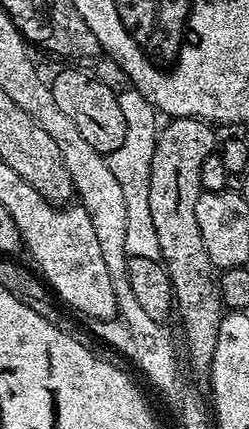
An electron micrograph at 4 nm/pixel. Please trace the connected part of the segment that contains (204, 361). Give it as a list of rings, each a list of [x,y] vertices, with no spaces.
[[[169,118],[166,123],[166,126],[164,123],[160,127],[155,152],[151,156],[149,177],[151,224],[155,228],[155,236],[159,236],[160,261],[173,285],[176,313],[181,313],[181,322],[185,325],[185,346],[189,349],[189,366],[195,373],[205,376],[209,374],[209,369],[215,360],[215,344],[219,344],[219,324],[223,317],[223,305],[220,296],[219,270],[213,266],[207,248],[203,244],[203,236],[199,232],[199,220],[195,217],[195,204],[202,192],[203,160],[207,160],[207,156],[211,156],[218,149],[216,134],[218,131],[202,118]]]

